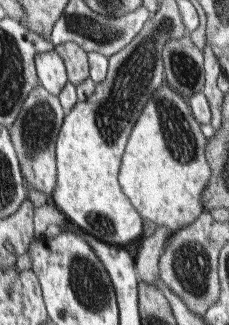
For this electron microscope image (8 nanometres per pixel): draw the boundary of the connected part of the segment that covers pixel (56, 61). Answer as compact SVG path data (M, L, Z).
M53 50L38 54L34 61L40 86L49 94L59 97L68 84L64 60Z

